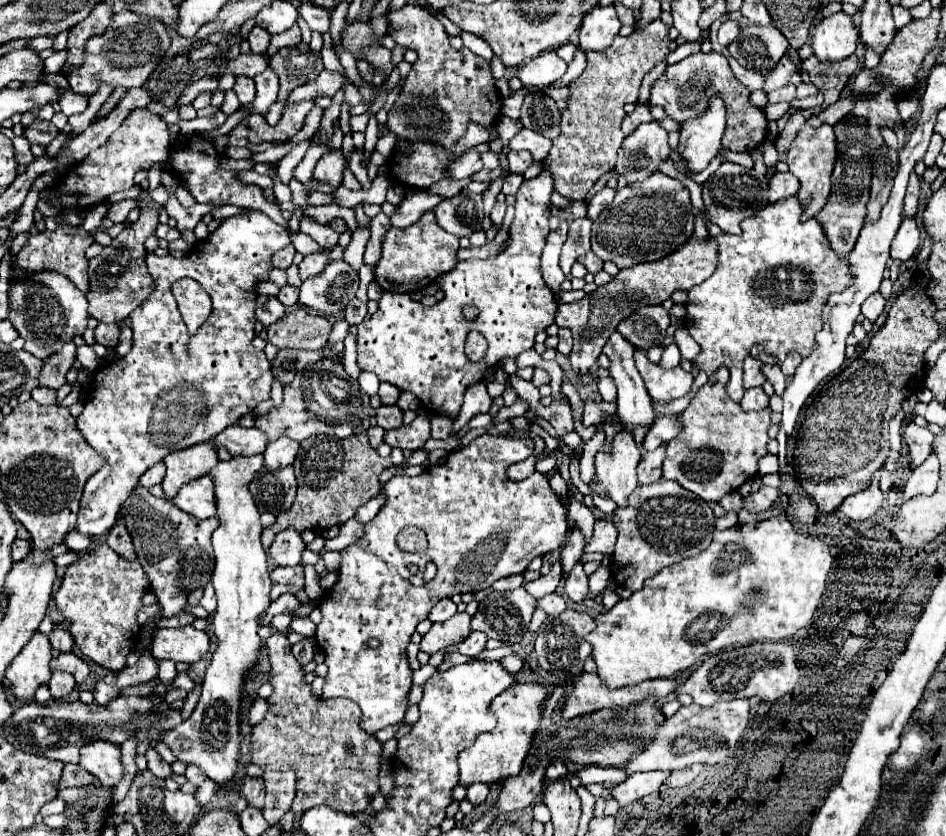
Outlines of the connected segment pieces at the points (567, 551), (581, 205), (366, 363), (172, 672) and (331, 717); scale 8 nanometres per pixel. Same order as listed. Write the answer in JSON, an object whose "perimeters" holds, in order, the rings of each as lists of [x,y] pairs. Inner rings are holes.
{"perimeters":[[[[573,528],[569,532],[567,542],[565,542],[565,546],[561,550],[561,556],[559,556],[561,566],[563,566],[563,582],[567,580],[567,574],[571,572],[571,566],[575,566],[575,562],[579,562],[581,554],[583,554],[583,546],[585,546],[583,534],[577,528]]],[[[573,202],[569,208],[563,210],[563,220],[567,218],[583,218],[587,214],[587,204],[585,202]]],[[[543,170],[537,178],[525,180],[519,192],[515,194],[515,220],[509,228],[509,244],[507,248],[487,260],[463,260],[457,262],[453,270],[441,274],[437,278],[439,288],[445,292],[445,298],[435,306],[423,306],[421,302],[413,302],[407,294],[391,294],[383,292],[379,300],[379,310],[357,326],[357,364],[361,370],[369,370],[379,376],[381,382],[391,382],[399,390],[413,392],[427,412],[431,414],[445,414],[457,418],[459,408],[463,404],[465,388],[483,380],[487,368],[493,368],[503,358],[517,358],[521,352],[533,348],[535,334],[545,330],[549,324],[555,322],[555,294],[545,284],[541,274],[541,252],[545,248],[545,240],[549,234],[549,212],[551,212],[551,194],[553,194],[553,178],[549,170]],[[473,306],[477,308],[477,318],[467,320],[463,316],[463,308]],[[469,332],[481,332],[489,342],[487,354],[479,362],[471,362],[463,348],[465,338]]],[[[172,660],[160,661],[158,678],[163,684],[170,684],[177,675],[176,663]]],[[[273,634],[267,638],[267,650],[271,660],[271,676],[269,682],[275,686],[275,692],[269,696],[269,710],[251,732],[251,748],[253,748],[253,764],[269,770],[293,770],[297,774],[297,782],[303,786],[303,800],[299,808],[291,808],[295,816],[301,816],[309,808],[323,804],[329,806],[335,812],[347,814],[347,816],[359,816],[365,814],[371,808],[373,796],[379,790],[377,774],[381,768],[381,742],[367,734],[359,726],[361,710],[355,706],[349,698],[317,698],[311,690],[311,684],[307,684],[303,666],[293,658],[291,644],[283,634]]]]}

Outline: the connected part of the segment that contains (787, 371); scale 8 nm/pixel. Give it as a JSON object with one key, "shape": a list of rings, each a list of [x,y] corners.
{"shape":[[[795,352],[787,354],[787,358],[781,362],[781,370],[783,370],[783,374],[785,374],[785,376],[793,376],[793,374],[795,374],[795,368],[799,366],[801,360],[803,360],[803,358],[801,358],[799,354],[795,354]]]}

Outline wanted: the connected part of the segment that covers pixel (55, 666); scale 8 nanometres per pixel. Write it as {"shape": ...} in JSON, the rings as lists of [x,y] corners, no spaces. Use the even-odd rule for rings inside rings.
{"shape":[[[61,654],[59,658],[51,660],[51,670],[63,670],[75,676],[75,680],[81,684],[85,682],[85,678],[89,676],[89,666],[83,658],[75,656],[75,654]]]}

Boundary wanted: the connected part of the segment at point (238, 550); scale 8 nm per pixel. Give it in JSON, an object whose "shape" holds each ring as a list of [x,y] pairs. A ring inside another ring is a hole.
{"shape":[[[256,454],[219,462],[211,470],[217,486],[217,516],[221,520],[221,526],[213,532],[215,570],[211,576],[217,596],[217,610],[211,622],[211,628],[217,636],[217,648],[203,676],[201,698],[193,714],[181,726],[165,732],[163,738],[159,738],[171,748],[179,762],[187,766],[199,766],[205,776],[217,786],[229,784],[237,774],[237,764],[241,756],[239,710],[243,700],[243,686],[251,670],[261,660],[261,638],[257,632],[261,628],[261,616],[271,606],[271,578],[267,570],[267,556],[259,542],[263,526],[259,522],[259,510],[247,488],[251,478],[263,464],[263,454]]]}

